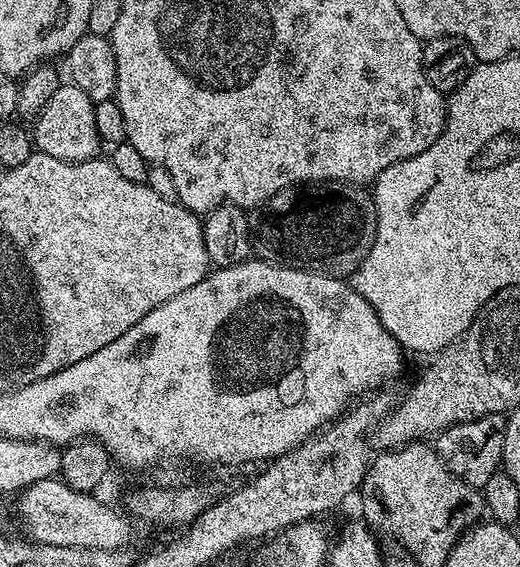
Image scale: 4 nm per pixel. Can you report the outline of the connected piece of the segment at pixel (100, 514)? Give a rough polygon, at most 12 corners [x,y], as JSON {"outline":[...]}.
{"outline":[[62,478],[18,492],[32,540],[127,547],[132,520]]}

